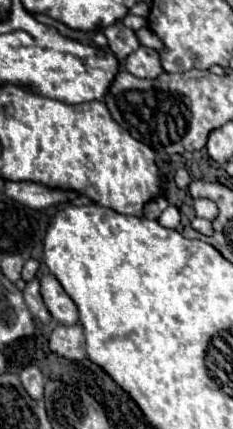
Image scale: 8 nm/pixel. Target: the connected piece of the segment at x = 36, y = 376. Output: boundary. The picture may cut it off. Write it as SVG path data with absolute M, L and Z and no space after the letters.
M35 365L25 367L25 369L19 373L19 379L21 379L25 391L27 391L33 399L41 399L41 397L43 397L43 381L45 381L45 377L43 377L43 373L41 373L39 367L35 367Z

